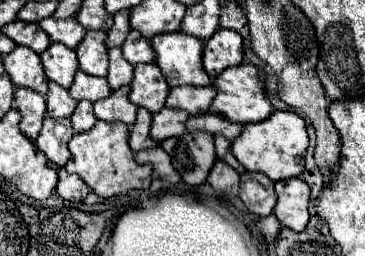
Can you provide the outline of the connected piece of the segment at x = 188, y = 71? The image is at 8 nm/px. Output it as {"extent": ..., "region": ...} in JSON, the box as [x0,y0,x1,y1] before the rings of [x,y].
{"extent":[152,31,212,87],"region":[[[182,31],[160,33],[152,39],[156,51],[156,63],[162,69],[170,87],[178,85],[210,85],[212,79],[202,69],[202,45],[204,41]]]}

